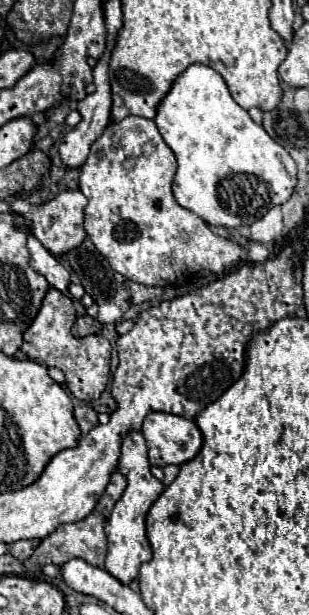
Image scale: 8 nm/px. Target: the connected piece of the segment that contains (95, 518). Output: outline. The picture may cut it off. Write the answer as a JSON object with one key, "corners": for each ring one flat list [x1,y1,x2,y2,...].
{"corners":[[114,471,110,475,110,483,106,487,106,491,102,493,102,497,98,499,96,507,92,509,92,513,88,517,84,517,82,521,76,521,76,523,64,523,60,525,52,535,48,535,46,539,40,541,40,545,34,549,32,557,28,557,28,561,24,561,24,567,34,573,34,575,40,575,42,573,42,567,44,565,64,565,66,561,70,559,82,559,94,567,104,567,104,557,106,557,106,533,104,533,104,523,106,519,110,517,110,511,112,507,116,505,116,501,122,497,126,489,126,477,120,473,120,471]]}

